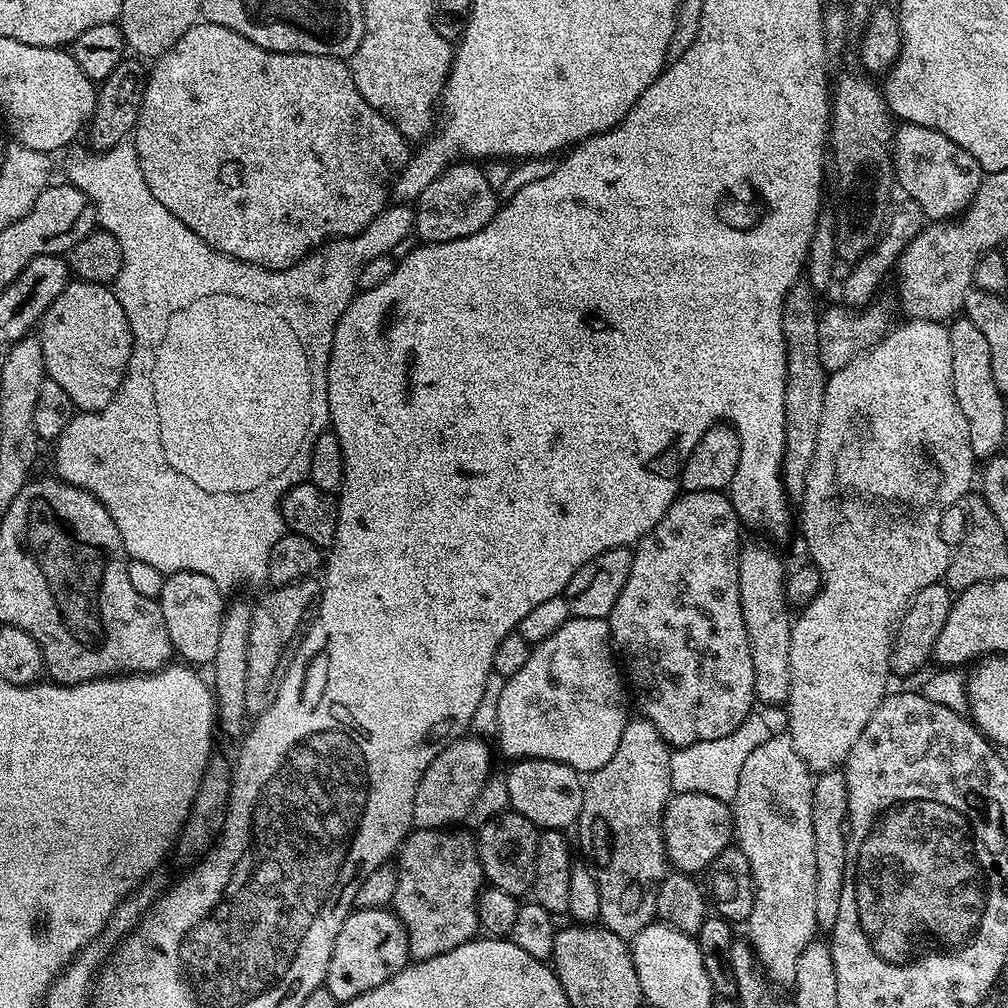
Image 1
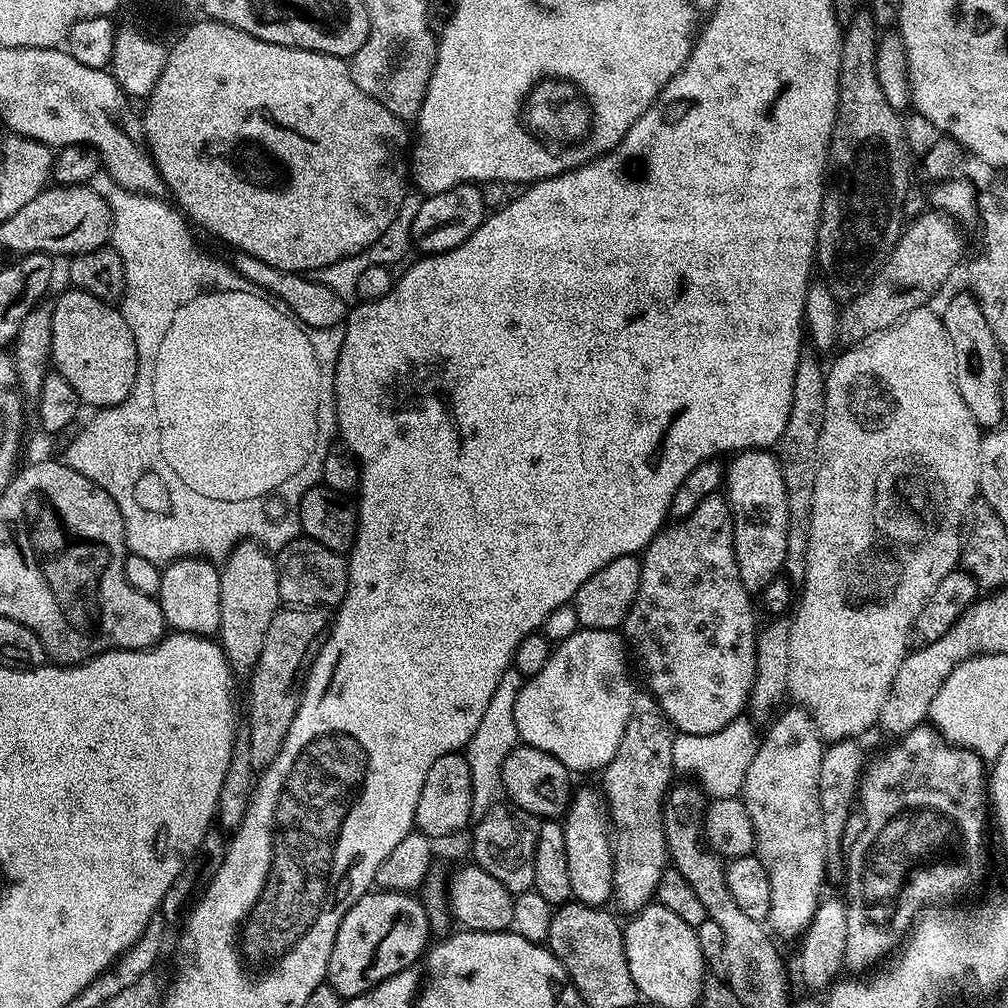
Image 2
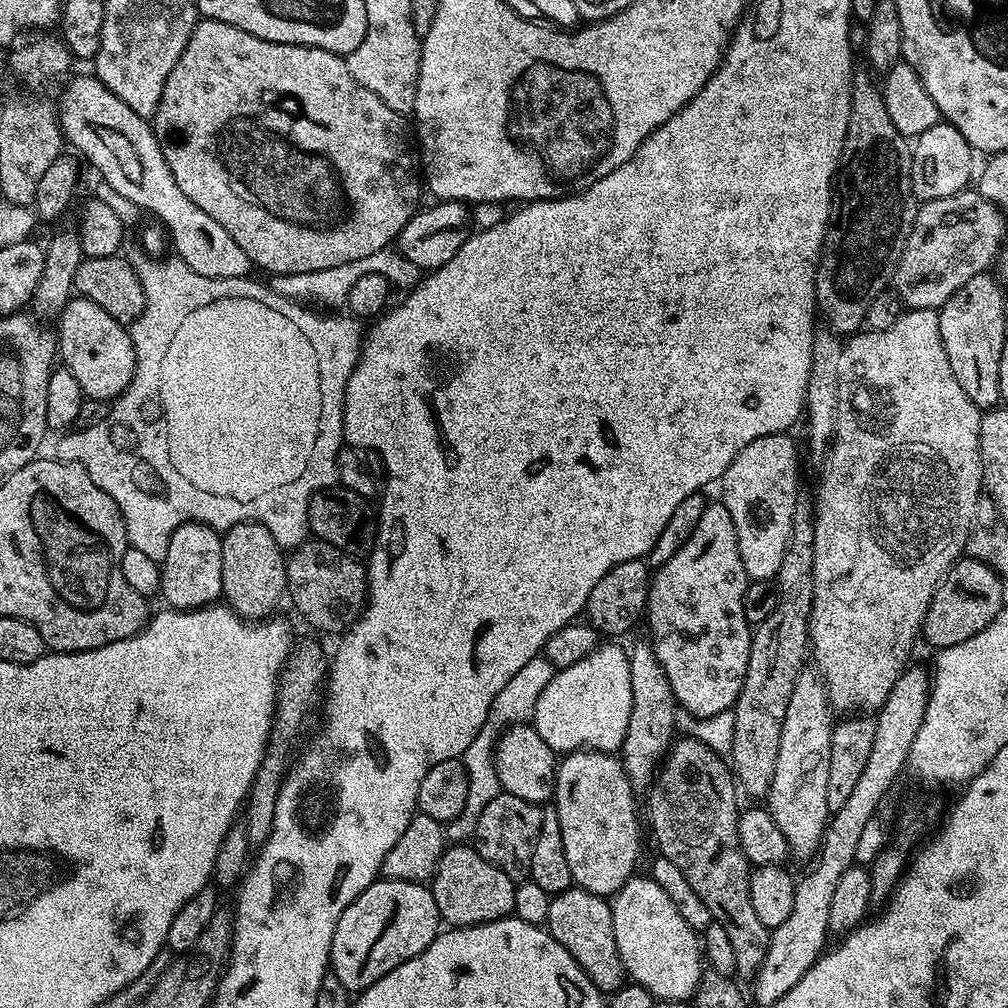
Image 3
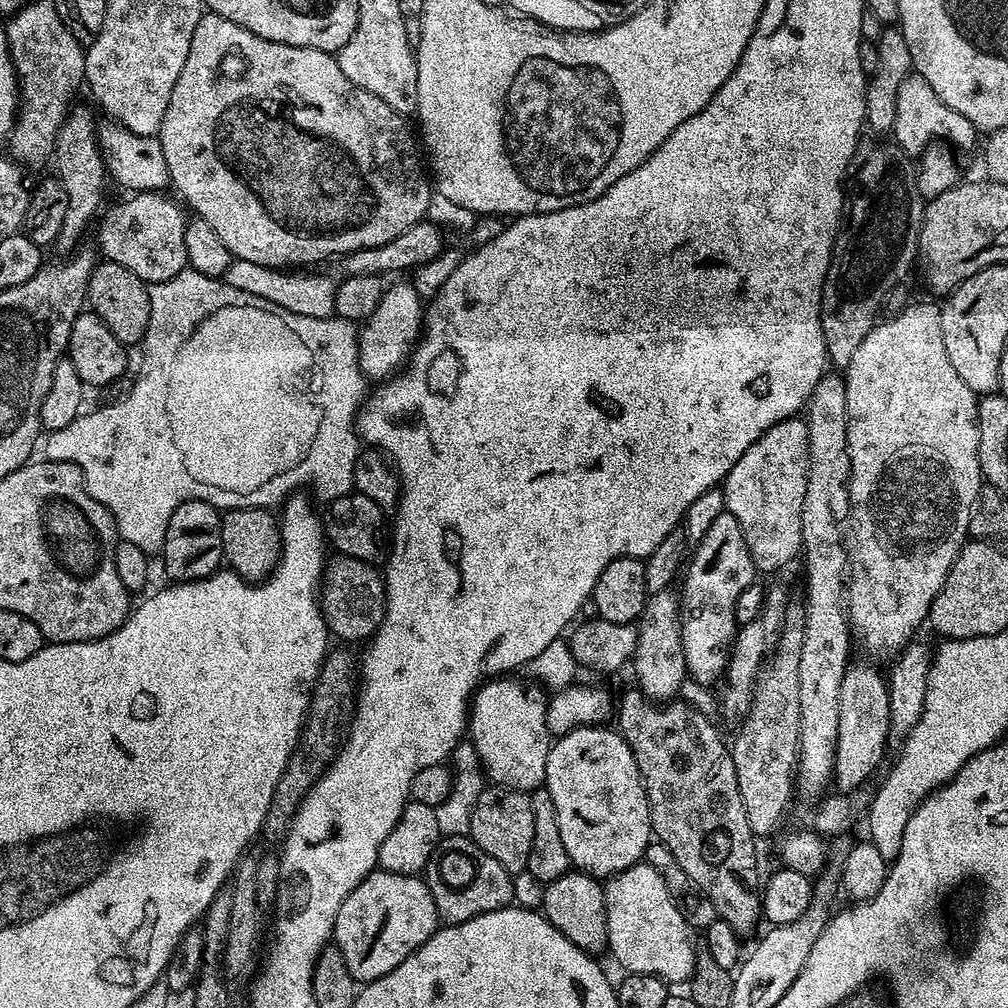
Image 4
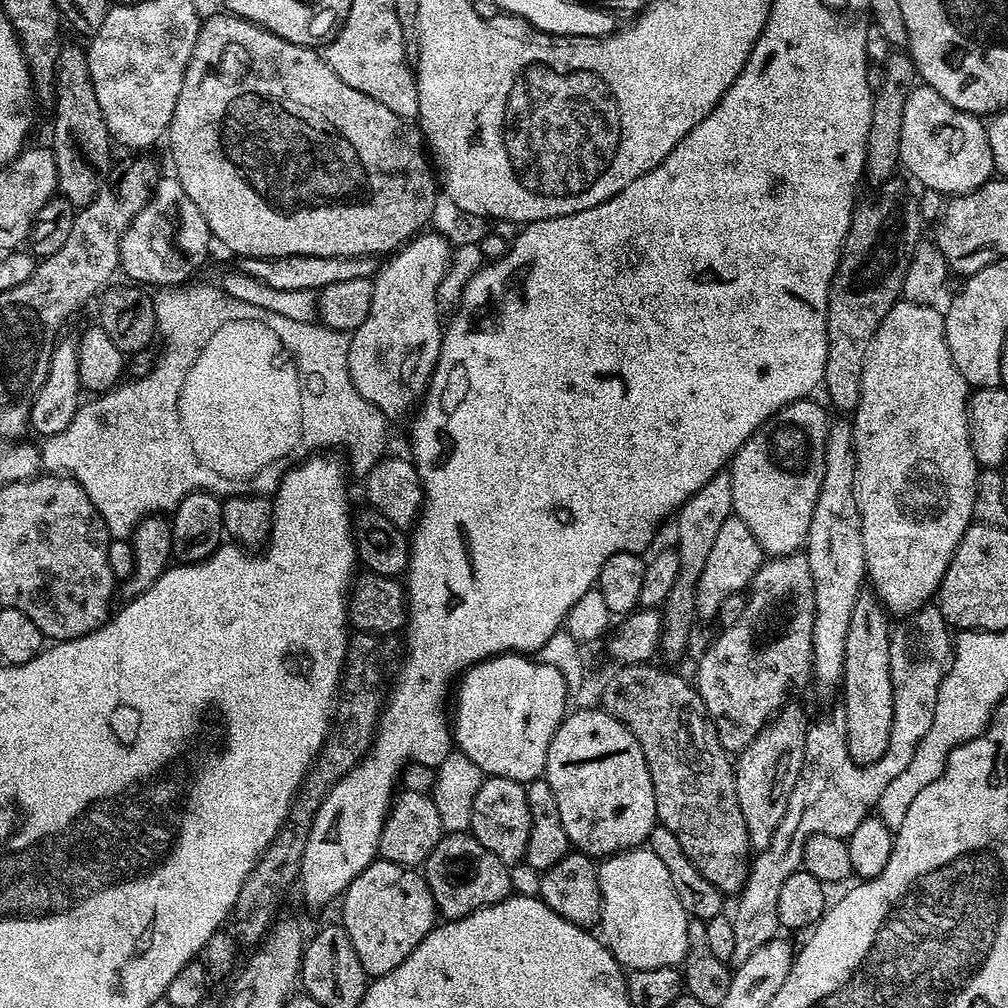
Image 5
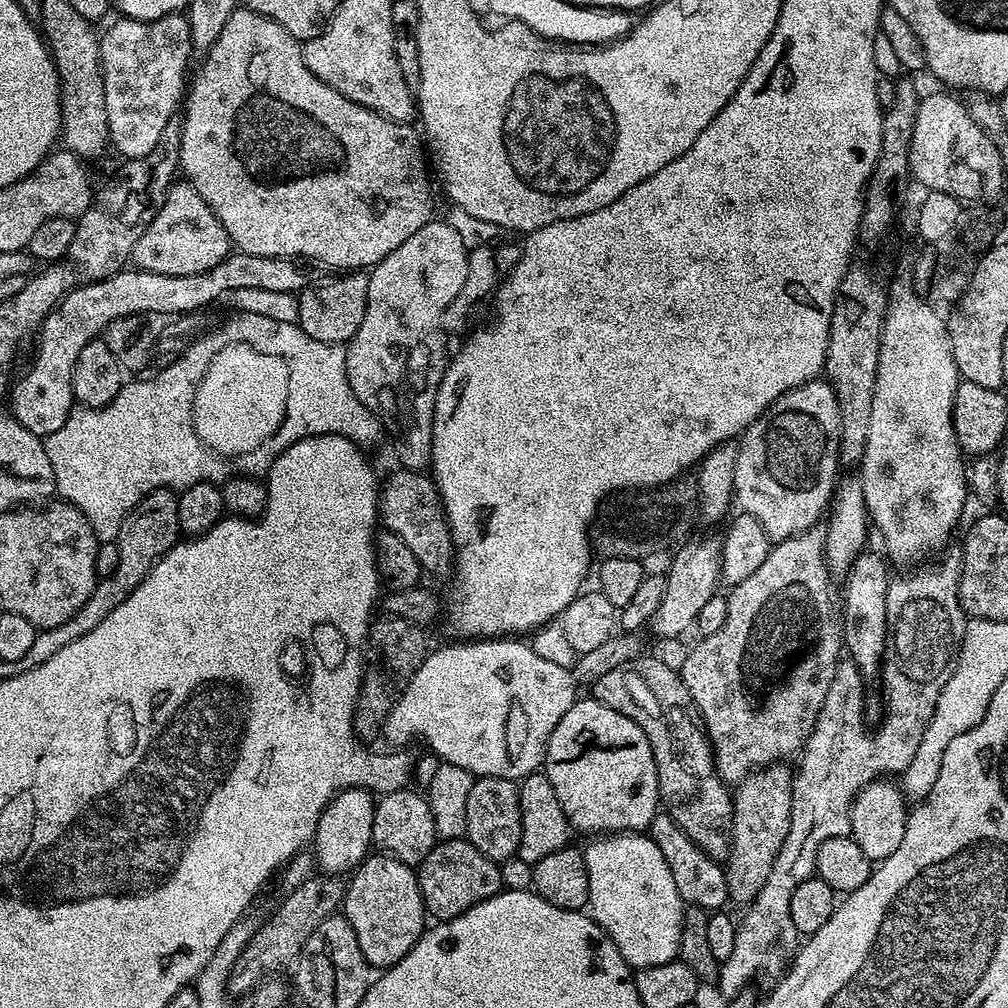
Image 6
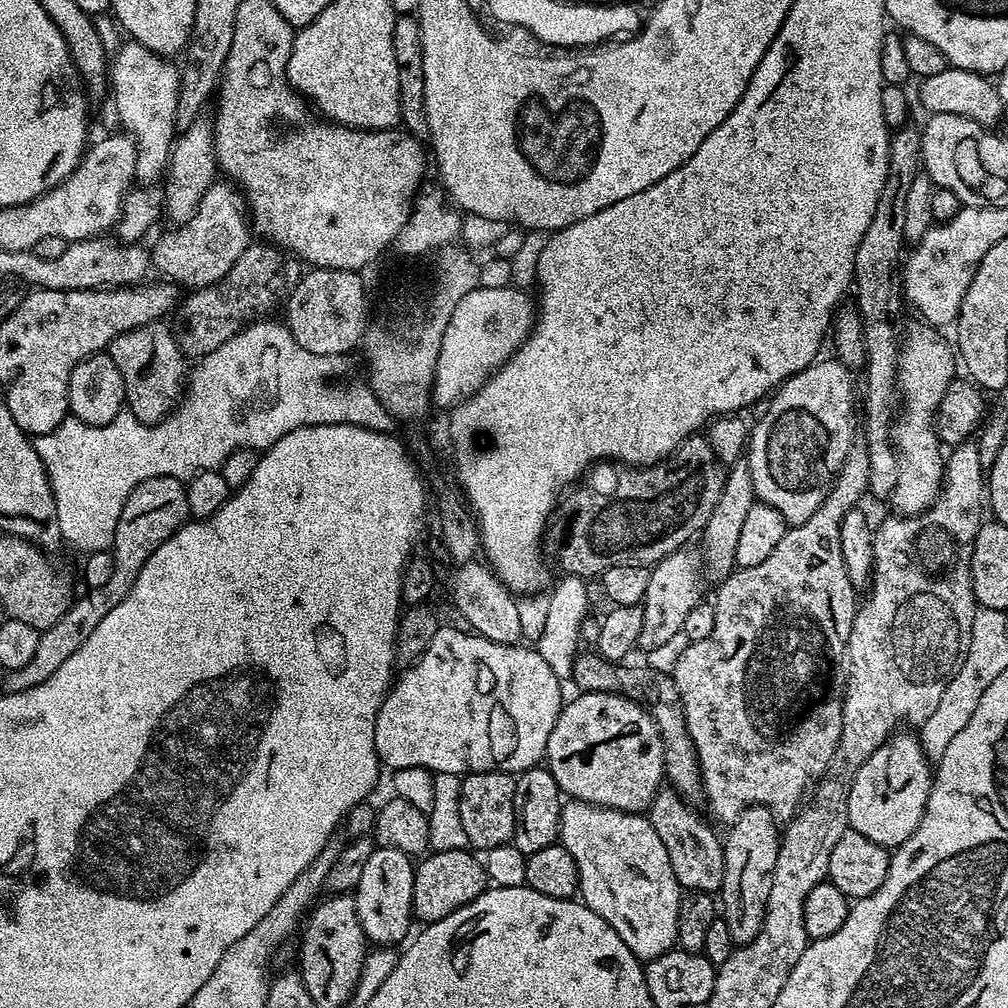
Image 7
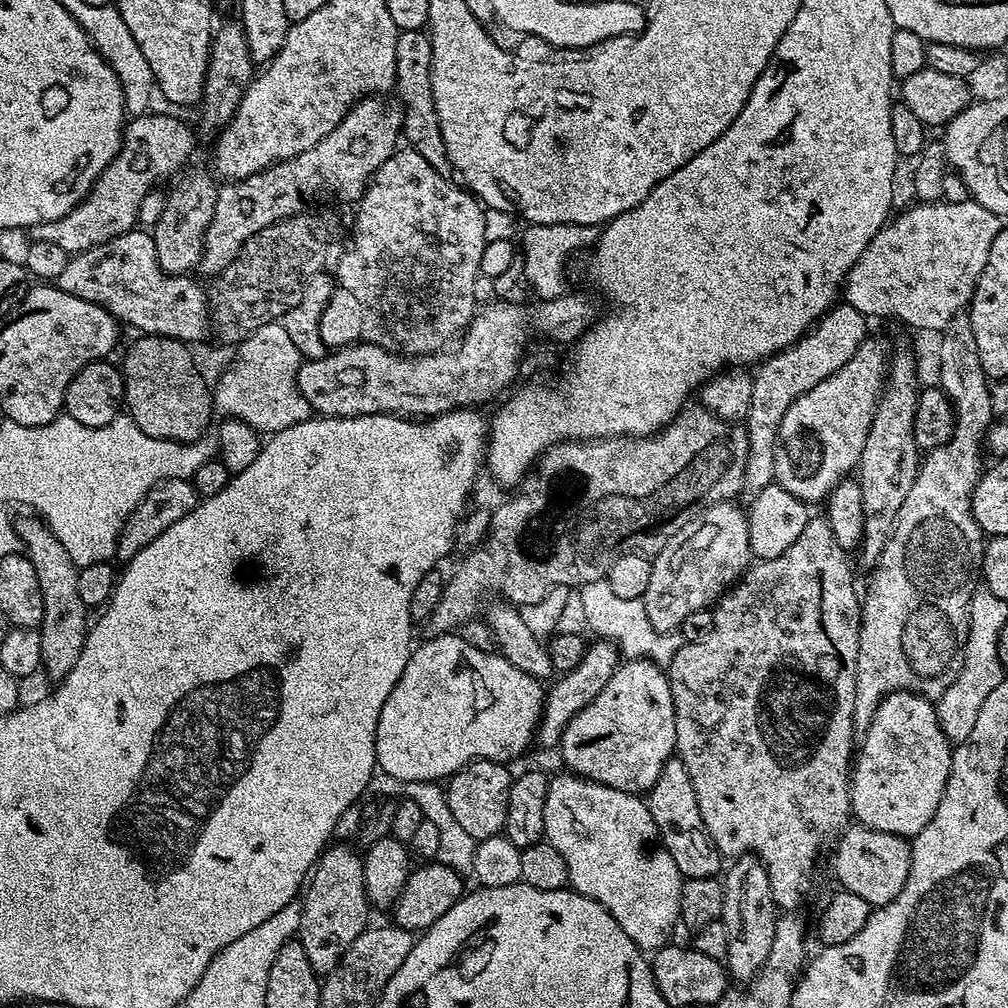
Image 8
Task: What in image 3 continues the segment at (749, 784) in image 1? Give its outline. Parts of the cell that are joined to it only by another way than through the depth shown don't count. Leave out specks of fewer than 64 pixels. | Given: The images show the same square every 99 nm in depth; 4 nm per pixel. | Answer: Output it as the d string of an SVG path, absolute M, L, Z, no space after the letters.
M805 666L794 682L790 706L782 722L782 738L778 742L778 758L774 762L774 778L768 787L766 807L778 830L788 843L789 853L805 862L820 851L820 840L828 825L830 813L826 806L826 782L830 779L830 750L834 712L828 702L824 681L815 667Z

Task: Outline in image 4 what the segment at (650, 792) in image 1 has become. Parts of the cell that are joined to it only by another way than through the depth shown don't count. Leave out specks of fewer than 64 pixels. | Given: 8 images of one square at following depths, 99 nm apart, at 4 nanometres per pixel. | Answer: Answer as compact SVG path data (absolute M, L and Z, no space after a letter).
M672 588L651 593L644 603L644 612L638 621L635 664L635 683L645 696L657 702L673 699L684 678L688 676L680 633L680 597Z

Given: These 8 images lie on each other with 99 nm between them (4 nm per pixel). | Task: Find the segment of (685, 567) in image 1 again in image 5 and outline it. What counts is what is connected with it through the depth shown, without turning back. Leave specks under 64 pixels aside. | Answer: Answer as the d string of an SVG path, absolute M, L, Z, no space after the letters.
M732 515L718 530L718 538L710 550L710 558L706 558L706 566L696 583L696 610L695 615L719 617L722 602L730 594L744 592L756 577L756 571L764 563L766 553L760 549L760 543L750 532L750 526L742 522L742 518Z

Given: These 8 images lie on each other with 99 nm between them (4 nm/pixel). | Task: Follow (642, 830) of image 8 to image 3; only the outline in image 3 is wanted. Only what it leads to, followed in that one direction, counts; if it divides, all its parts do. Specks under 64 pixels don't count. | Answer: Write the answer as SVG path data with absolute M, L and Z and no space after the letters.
M633 875L631 880L624 883L622 890L618 890L610 900L614 918L614 942L618 942L618 954L624 963L625 973L635 983L641 984L657 1001L691 1001L696 995L696 987L702 971L701 937L693 928L686 926L682 914L678 914L674 902L670 902L670 898L666 898L662 886L658 886L658 882L654 882L651 875L640 875Z

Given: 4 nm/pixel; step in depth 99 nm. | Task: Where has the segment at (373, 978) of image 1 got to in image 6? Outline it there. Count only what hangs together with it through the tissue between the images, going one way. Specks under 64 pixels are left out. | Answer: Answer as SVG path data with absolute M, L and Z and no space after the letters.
M372 854L351 873L352 881L346 884L342 915L350 922L354 934L358 934L358 946L373 969L393 968L420 941L426 931L426 913L424 899L420 893L420 881L417 873L407 864L387 854Z

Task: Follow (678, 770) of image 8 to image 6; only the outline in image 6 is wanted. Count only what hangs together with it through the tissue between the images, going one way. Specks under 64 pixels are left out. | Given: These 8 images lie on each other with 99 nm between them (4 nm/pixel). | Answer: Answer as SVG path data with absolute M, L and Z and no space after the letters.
M658 814L652 819L650 829L652 841L662 850L662 858L666 858L666 866L670 866L670 874L674 874L674 886L678 886L678 894L685 905L702 908L711 914L729 903L728 877L721 861L707 856L688 835L666 814Z

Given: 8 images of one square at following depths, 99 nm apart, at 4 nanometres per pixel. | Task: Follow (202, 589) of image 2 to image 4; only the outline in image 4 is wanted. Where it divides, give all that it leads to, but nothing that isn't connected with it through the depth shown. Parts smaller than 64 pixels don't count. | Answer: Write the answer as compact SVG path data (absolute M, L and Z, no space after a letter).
M187 500L178 506L178 510L174 510L170 526L166 526L162 549L164 572L169 576L169 581L204 580L221 567L225 559L220 529L221 517L213 504L201 500Z

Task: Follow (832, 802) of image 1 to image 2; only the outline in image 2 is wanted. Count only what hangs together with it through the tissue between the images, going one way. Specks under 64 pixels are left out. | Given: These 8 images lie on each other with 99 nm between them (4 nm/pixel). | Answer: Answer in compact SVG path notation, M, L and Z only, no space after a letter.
M855 739L850 740L838 740L827 745L825 752L822 754L822 770L818 770L818 802L820 803L820 809L822 810L822 834L826 834L826 858L828 859L828 870L826 873L827 879L829 881L832 880L840 880L843 881L846 876L846 860L842 855L842 848L840 852L840 839L844 836L844 831L848 828L848 819L852 816L852 808L854 812L854 805L858 800L858 793L860 790L860 782L864 775L864 769L866 767L866 759L864 760L864 748L860 745L860 742L857 742Z

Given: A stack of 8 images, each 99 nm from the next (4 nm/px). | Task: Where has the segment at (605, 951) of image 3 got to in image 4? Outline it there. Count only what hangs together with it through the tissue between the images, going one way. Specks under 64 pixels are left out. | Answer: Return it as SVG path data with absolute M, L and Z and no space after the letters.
M570 870L562 874L562 878L554 878L544 886L544 916L570 942L574 942L583 952L600 954L608 946L608 915L606 914L606 898L604 884L588 872Z

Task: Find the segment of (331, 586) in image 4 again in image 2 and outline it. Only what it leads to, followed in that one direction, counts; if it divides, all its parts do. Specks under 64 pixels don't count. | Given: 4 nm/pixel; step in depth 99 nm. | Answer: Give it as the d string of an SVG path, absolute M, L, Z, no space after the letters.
M297 538L282 546L274 557L278 594L285 605L328 610L344 601L344 589L348 587L348 562L341 553L313 540Z

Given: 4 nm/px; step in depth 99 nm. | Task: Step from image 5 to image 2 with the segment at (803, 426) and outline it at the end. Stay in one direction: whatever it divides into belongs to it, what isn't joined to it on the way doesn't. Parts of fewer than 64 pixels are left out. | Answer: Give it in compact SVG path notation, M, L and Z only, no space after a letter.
M740 450L732 458L732 465L729 463L726 468L726 499L728 509L732 511L738 574L748 587L749 593L760 594L774 577L781 575L786 558L786 522L788 521L786 482L782 482L780 461L771 451Z

